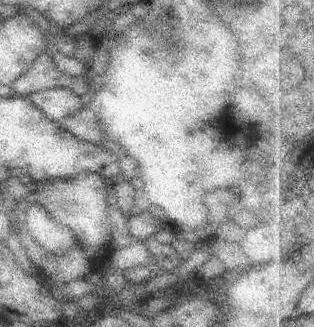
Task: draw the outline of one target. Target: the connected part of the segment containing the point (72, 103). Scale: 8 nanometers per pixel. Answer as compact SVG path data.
M64 88L42 89L32 93L29 99L50 120L58 123L86 106L72 89Z

